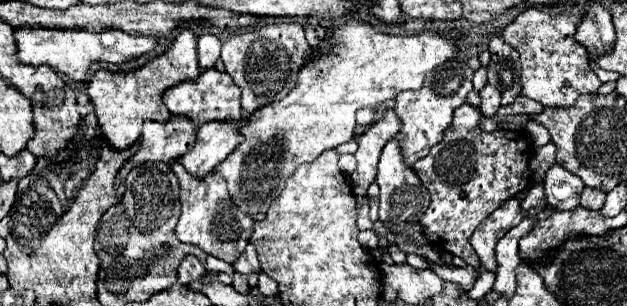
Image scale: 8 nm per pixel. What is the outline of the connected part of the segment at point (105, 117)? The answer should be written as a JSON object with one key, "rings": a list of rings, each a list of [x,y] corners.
{"rings":[[[182,30],[166,54],[154,58],[136,72],[96,72],[88,84],[88,96],[94,104],[94,114],[102,128],[102,136],[108,140],[108,146],[114,150],[126,150],[140,138],[140,130],[146,120],[168,122],[170,112],[162,102],[162,94],[180,82],[194,82],[196,76],[200,76],[200,68],[196,36],[192,30]]]}

